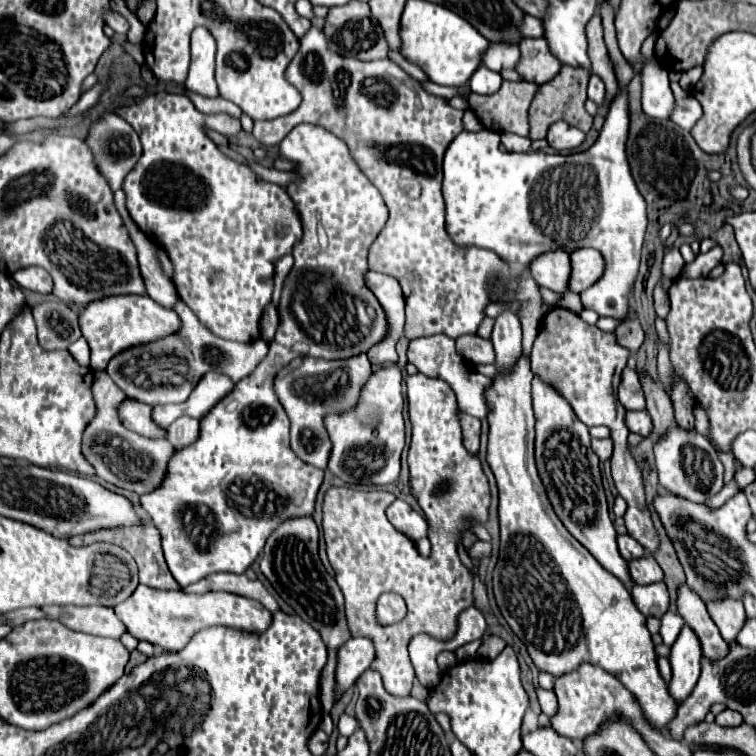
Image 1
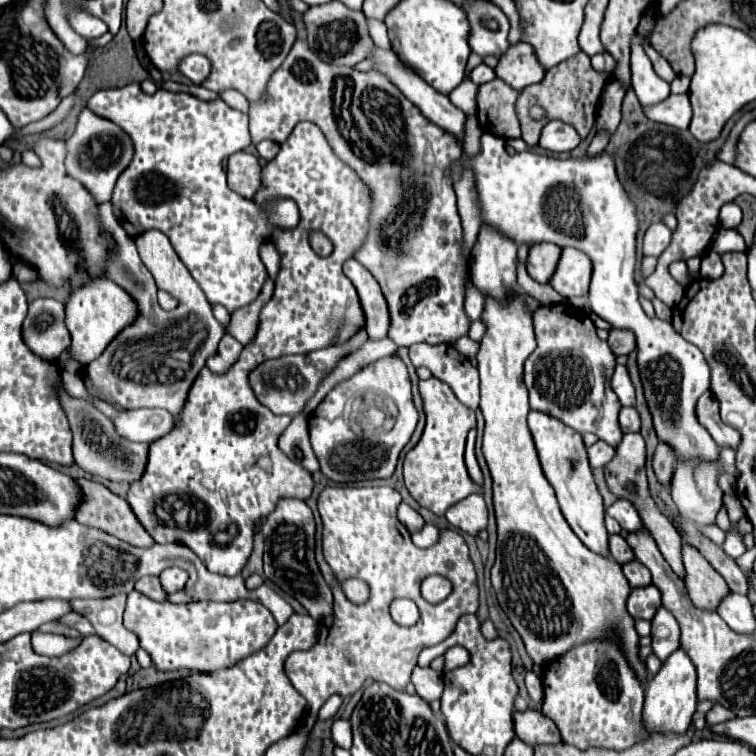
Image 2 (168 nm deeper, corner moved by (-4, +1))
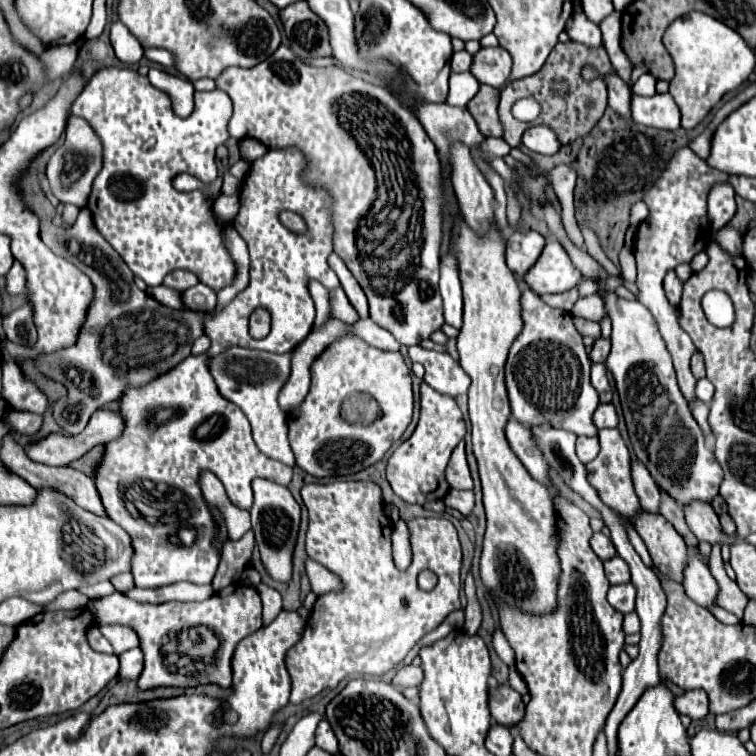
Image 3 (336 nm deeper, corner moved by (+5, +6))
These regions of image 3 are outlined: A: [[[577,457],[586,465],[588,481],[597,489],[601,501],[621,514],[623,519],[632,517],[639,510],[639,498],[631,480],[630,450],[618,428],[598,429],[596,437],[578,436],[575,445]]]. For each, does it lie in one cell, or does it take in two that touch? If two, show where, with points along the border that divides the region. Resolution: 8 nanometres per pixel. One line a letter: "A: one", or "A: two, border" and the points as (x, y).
A: two, border (597, 437), (598, 452), (585, 464)

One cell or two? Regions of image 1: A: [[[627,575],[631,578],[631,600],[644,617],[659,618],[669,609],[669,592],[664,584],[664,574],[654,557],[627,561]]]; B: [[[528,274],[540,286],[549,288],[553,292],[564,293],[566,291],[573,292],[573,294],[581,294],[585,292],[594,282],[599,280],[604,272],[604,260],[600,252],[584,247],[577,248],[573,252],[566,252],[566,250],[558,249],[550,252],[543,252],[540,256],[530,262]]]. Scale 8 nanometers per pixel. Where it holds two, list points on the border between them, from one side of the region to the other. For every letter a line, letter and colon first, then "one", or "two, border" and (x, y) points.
A: two, border (662, 581), (647, 583), (633, 585)
B: two, border (569, 253), (570, 271), (569, 277), (566, 280), (567, 290)

